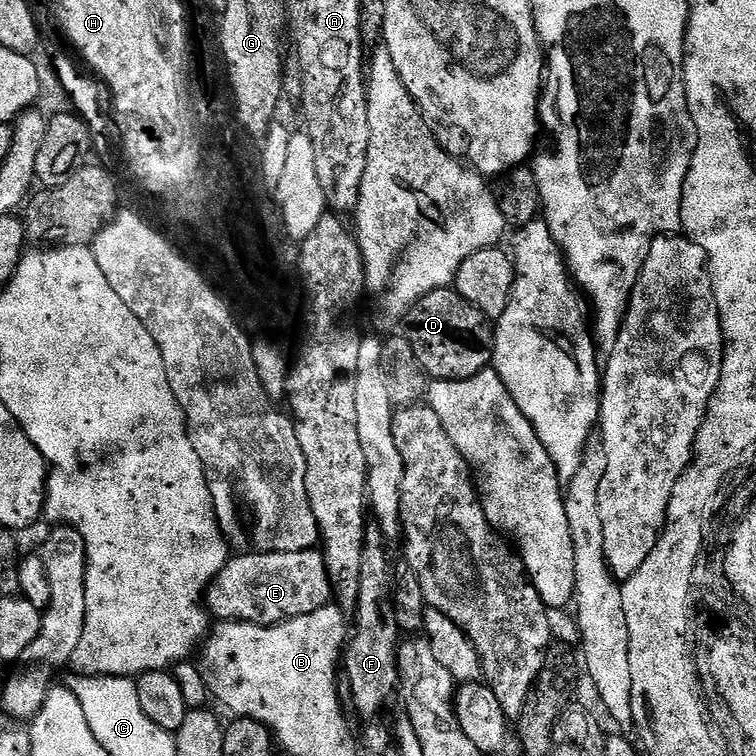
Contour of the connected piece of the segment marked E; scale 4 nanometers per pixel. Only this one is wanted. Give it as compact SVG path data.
M303 548L297 552L251 551L245 556L233 555L229 558L224 569L208 585L206 611L209 617L217 621L241 620L247 624L280 624L295 616L314 614L314 610L325 608L333 599L323 551L316 548Z

